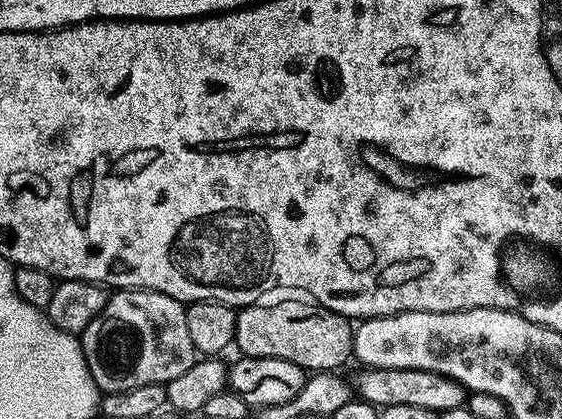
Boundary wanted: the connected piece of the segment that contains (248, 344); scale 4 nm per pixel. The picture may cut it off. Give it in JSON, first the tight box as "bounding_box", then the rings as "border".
{"bounding_box":[233,288,355,374],"border":[[[270,288],[265,294],[261,294],[261,298],[257,298],[252,304],[242,305],[238,309],[235,318],[235,339],[233,341],[234,347],[240,348],[242,355],[247,358],[281,358],[285,362],[293,362],[297,366],[301,366],[308,373],[314,374],[316,372],[330,372],[332,370],[342,369],[342,364],[352,359],[353,345],[355,343],[355,333],[352,324],[348,322],[348,317],[342,312],[334,312],[329,310],[326,304],[322,304],[319,298],[312,294],[305,288]]]}

